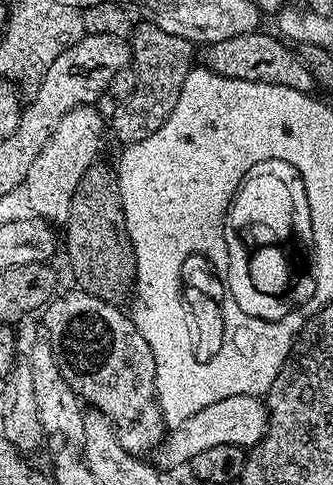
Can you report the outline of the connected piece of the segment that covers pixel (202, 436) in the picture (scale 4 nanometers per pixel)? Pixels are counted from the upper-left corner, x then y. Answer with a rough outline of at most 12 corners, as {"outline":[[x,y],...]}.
{"outline":[[229,396],[158,443],[158,465],[186,467],[217,444],[258,447],[267,407]]}

